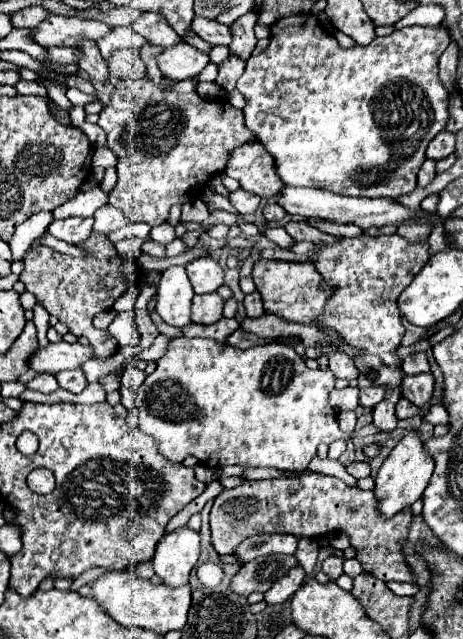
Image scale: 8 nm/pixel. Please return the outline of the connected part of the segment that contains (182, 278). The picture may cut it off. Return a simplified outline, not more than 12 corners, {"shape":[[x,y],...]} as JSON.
{"shape":[[183,266],[161,274],[157,312],[165,324],[191,324],[193,288]]}

